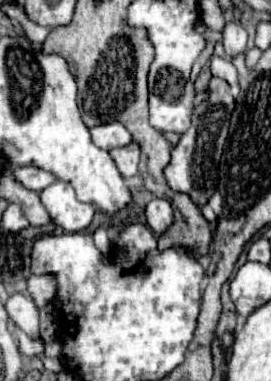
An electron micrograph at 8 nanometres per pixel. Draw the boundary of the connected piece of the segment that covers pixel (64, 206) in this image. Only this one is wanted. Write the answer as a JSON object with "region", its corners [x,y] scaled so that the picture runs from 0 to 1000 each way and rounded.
{"region":[[[203,472],[151,504],[151,530],[188,562],[196,583],[225,593],[240,609],[299,609],[343,577],[343,541],[306,535],[277,520],[255,478]]]}

